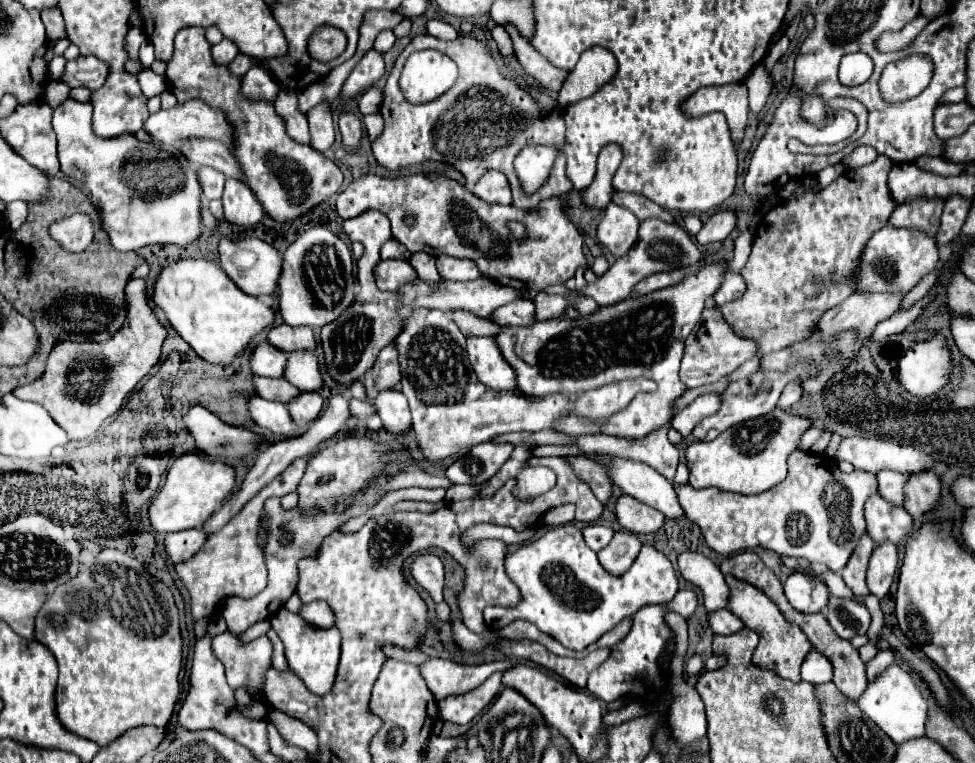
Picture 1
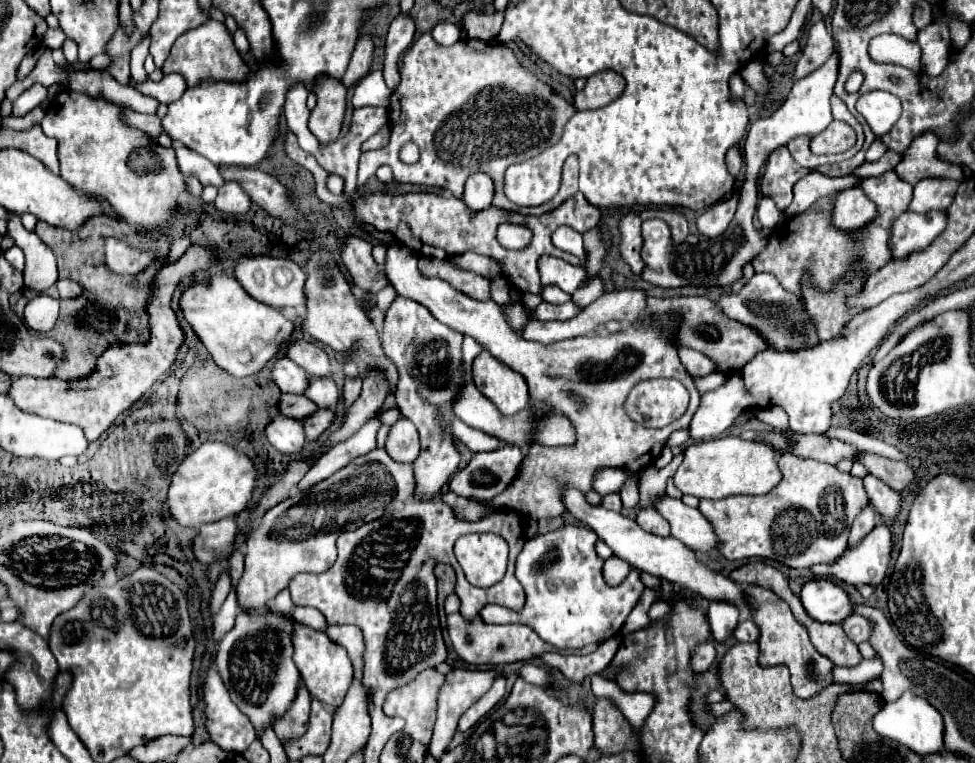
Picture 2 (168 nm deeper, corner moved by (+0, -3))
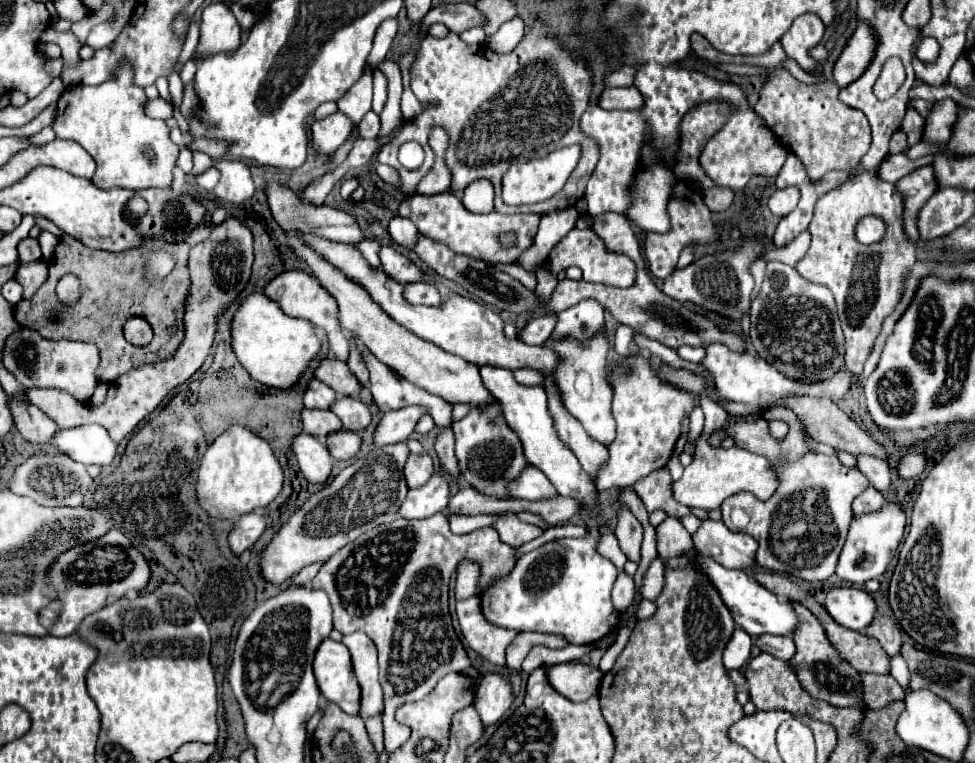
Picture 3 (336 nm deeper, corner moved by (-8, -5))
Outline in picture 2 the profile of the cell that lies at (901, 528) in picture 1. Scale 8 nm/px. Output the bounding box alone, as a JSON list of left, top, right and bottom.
[864,473,900,521]

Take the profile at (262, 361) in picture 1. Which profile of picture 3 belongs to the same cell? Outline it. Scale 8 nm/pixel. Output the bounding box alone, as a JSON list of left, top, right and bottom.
[304,377,336,409]

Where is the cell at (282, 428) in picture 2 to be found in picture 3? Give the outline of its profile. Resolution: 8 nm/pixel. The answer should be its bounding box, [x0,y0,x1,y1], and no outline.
[292,433,332,483]

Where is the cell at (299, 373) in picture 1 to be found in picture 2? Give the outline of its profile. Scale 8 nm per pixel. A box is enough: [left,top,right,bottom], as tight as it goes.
[306,379,340,409]

